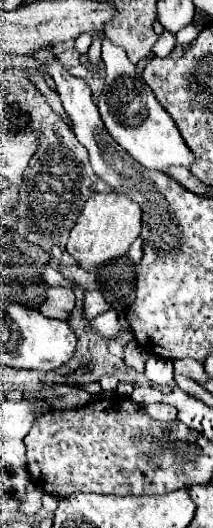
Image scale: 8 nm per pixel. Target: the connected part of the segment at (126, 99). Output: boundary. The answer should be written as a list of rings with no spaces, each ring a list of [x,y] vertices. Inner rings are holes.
[[[102,37],[102,59],[108,65],[108,75],[104,79],[104,91],[98,101],[98,111],[104,127],[114,137],[114,141],[126,149],[140,165],[156,171],[164,171],[172,165],[190,167],[192,153],[188,153],[186,143],[182,143],[178,127],[172,123],[172,117],[152,95],[152,89],[144,83],[140,73],[120,47]]]

